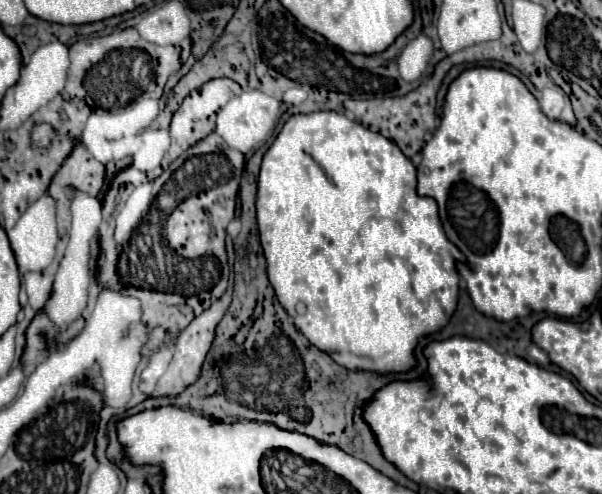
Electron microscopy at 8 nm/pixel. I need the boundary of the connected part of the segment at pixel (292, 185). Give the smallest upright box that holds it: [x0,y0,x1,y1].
[258,112,462,374]

